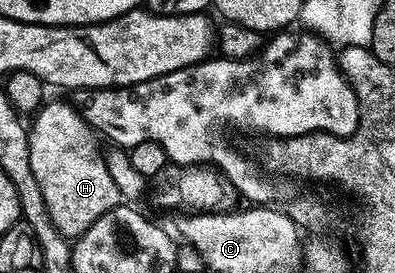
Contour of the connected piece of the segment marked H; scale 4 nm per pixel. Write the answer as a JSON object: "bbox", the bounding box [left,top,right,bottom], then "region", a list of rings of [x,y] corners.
{"bbox":[29,102,120,237],"region":[[[43,102],[29,124],[30,160],[32,173],[36,173],[36,182],[40,185],[40,193],[44,193],[44,205],[48,205],[50,220],[56,225],[61,235],[77,237],[83,235],[94,221],[97,221],[120,203],[116,189],[116,181],[106,164],[107,156],[102,155],[102,143],[97,131],[91,127],[85,114],[78,111],[70,103]]]}

